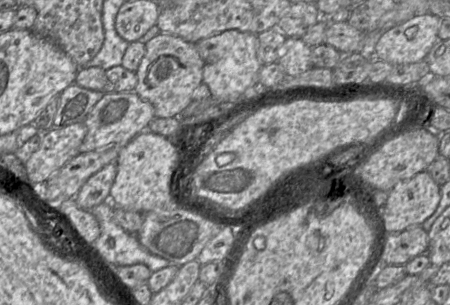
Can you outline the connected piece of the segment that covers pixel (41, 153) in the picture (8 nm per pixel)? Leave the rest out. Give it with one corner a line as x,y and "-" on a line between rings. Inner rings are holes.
84,123
53,127
41,133
41,143
24,164
28,182
33,185
48,178
77,156
87,133

